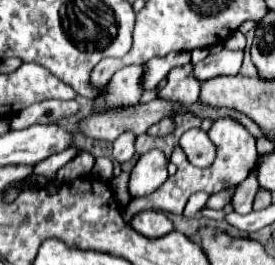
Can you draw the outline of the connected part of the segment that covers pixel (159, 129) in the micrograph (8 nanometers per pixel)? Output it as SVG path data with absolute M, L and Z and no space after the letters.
M162 119L160 123L152 125L146 133L148 135L168 135L172 129L174 129L174 121L172 119Z

